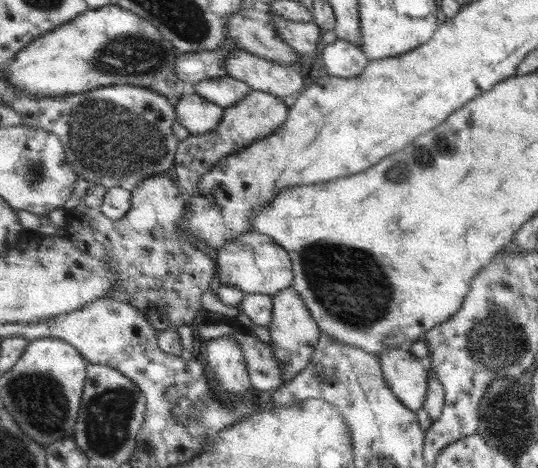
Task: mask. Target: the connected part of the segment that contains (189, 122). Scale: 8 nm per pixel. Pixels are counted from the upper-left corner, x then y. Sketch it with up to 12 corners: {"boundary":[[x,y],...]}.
{"boundary":[[189,91],[175,104],[192,135],[219,127],[226,109]]}

